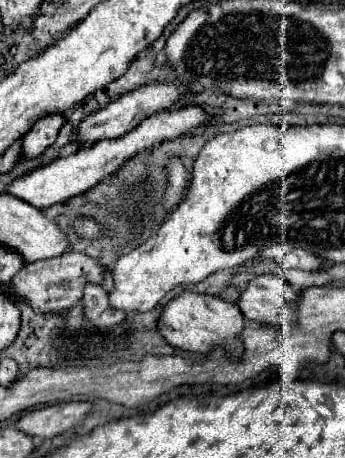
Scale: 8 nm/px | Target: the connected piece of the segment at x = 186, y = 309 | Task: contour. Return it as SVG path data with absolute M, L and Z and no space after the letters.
M182 291L178 297L168 301L158 319L158 333L172 345L194 353L208 353L218 345L228 349L228 355L238 357L242 353L242 343L238 335L244 325L244 315L234 303L228 303L220 297L200 295L192 291Z

